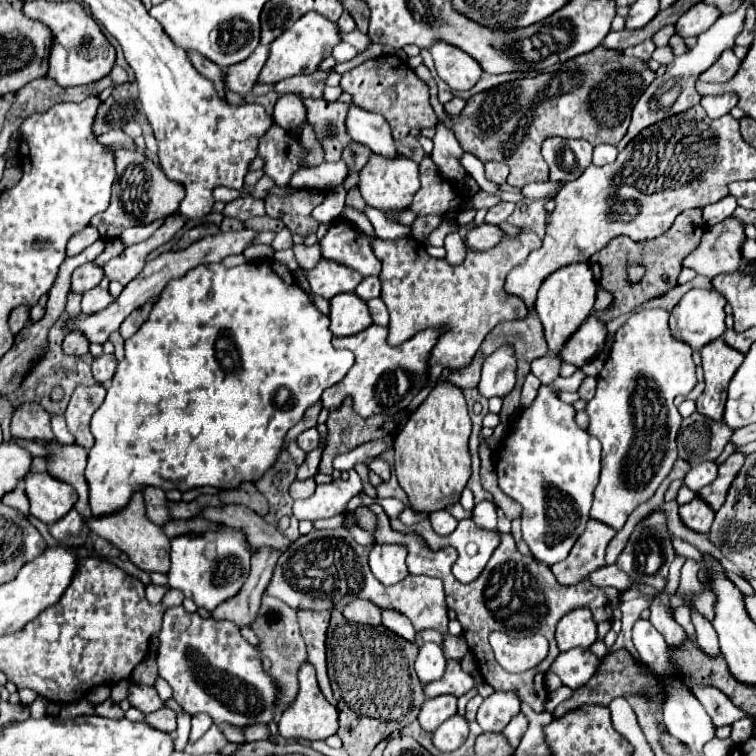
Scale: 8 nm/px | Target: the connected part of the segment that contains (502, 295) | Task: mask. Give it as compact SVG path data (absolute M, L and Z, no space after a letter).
M522 231L518 239L504 237L488 251L468 249L464 263L450 267L444 259L430 257L426 247L412 237L394 241L372 239L372 249L382 261L380 299L386 303L390 313L386 341L390 345L400 345L422 329L440 329L442 333L430 351L428 365L442 365L444 369L470 365L480 343L498 323L521 320L528 315L523 300L508 295L504 291L504 283L510 269L524 263L530 251L540 245L542 241L534 233Z

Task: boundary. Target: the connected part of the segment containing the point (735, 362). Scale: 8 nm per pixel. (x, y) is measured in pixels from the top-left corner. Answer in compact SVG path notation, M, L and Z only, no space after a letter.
M722 337L714 339L710 345L704 345L700 353L706 389L696 399L696 409L698 413L712 417L714 421L720 421L724 413L728 383L736 369L740 367L740 363L744 361L744 355L738 353L736 349L730 349L730 345L722 341Z

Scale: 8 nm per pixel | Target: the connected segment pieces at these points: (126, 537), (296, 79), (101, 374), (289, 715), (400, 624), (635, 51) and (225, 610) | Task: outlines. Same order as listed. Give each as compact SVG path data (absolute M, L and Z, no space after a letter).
M134 493L134 497L130 497L130 505L126 505L126 509L122 509L122 513L110 513L110 517L94 517L94 521L90 521L90 531L110 543L114 543L120 551L124 551L130 561L144 569L144 571L168 571L170 565L170 539L162 533L162 529L158 525L154 525L146 513L144 513L144 497L142 493Z
M328 69L328 71L314 71L310 75L294 75L294 77L288 77L284 81L280 81L278 85L274 85L274 89L280 93L280 95L286 95L286 93L296 93L296 95L302 95L302 97L322 97L324 95L324 79L334 73L334 69Z
M102 353L92 363L92 375L96 377L98 383L108 383L114 377L114 373L116 373L116 365L118 365L118 361L116 361L114 355Z
M306 661L302 663L302 669L298 671L298 695L296 699L288 705L288 709L284 709L280 721L278 721L278 731L282 737L292 739L292 737L304 737L304 739L326 739L330 735L336 733L338 729L338 709L334 705L330 705L326 701L326 697L322 697L322 691L318 689L318 681L316 681L316 673L314 667Z
M382 609L382 625L394 631L396 635L404 637L406 641L414 641L414 627L410 625L408 617L402 617L402 613L394 613L394 609Z
M646 39L644 43L640 43L640 45L636 45L636 47L628 47L628 49L624 51L624 55L628 55L628 57L638 57L640 61L650 61L654 49L656 49L654 43L652 43L650 39Z
M266 547L258 549L258 553L252 555L252 569L242 589L234 597L230 597L230 601L224 601L222 605L218 605L212 611L212 617L230 619L238 627L250 625L256 617L256 611L260 607L260 597L272 577L278 557L280 557L278 549L266 549Z

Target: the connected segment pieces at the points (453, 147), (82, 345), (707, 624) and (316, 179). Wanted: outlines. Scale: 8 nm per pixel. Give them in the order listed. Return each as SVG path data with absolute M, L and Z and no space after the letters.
M442 123L436 125L436 135L434 135L434 163L438 169L442 169L442 175L452 181L452 183L462 183L466 179L466 171L460 163L460 157L464 155L464 149L458 145L454 133L446 129Z
M68 333L62 347L64 347L64 353L84 355L84 353L88 353L88 345L90 345L90 341L86 341L86 337L82 337L82 333Z
M690 605L688 607L691 611L691 621L696 631L698 645L707 655L717 657L720 655L720 647L717 633L711 622Z
M322 163L316 167L306 167L300 173L294 173L290 185L298 189L330 189L334 185L340 185L346 177L346 163Z

